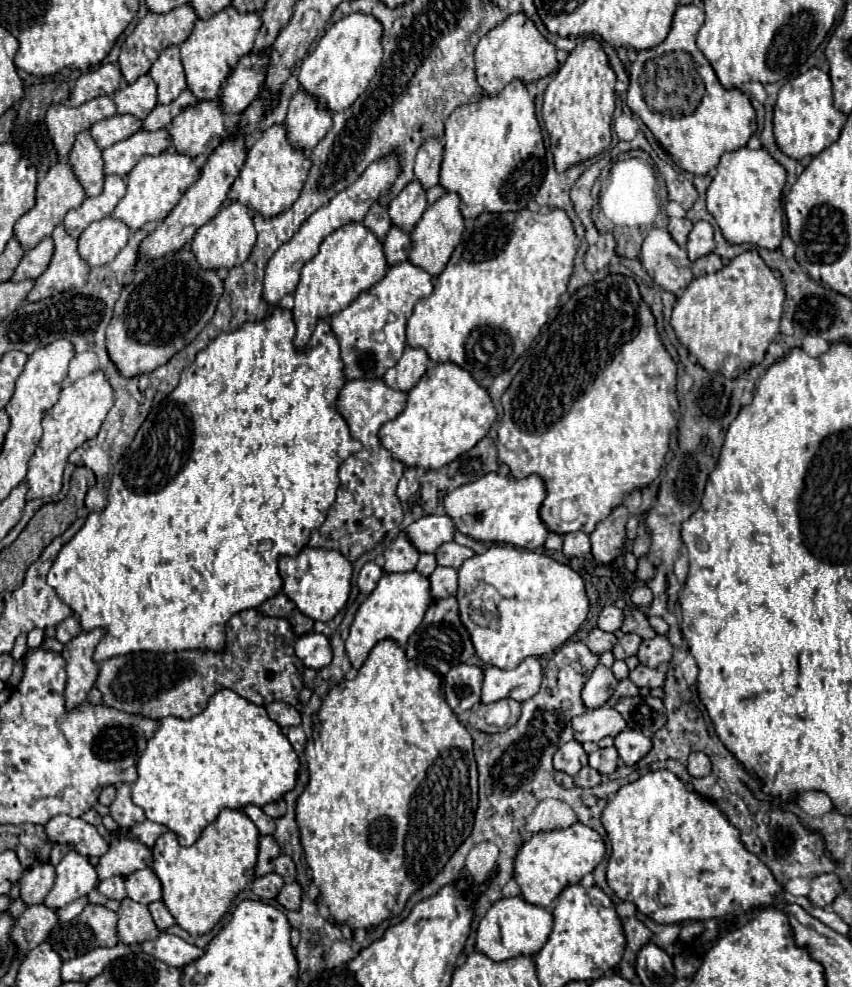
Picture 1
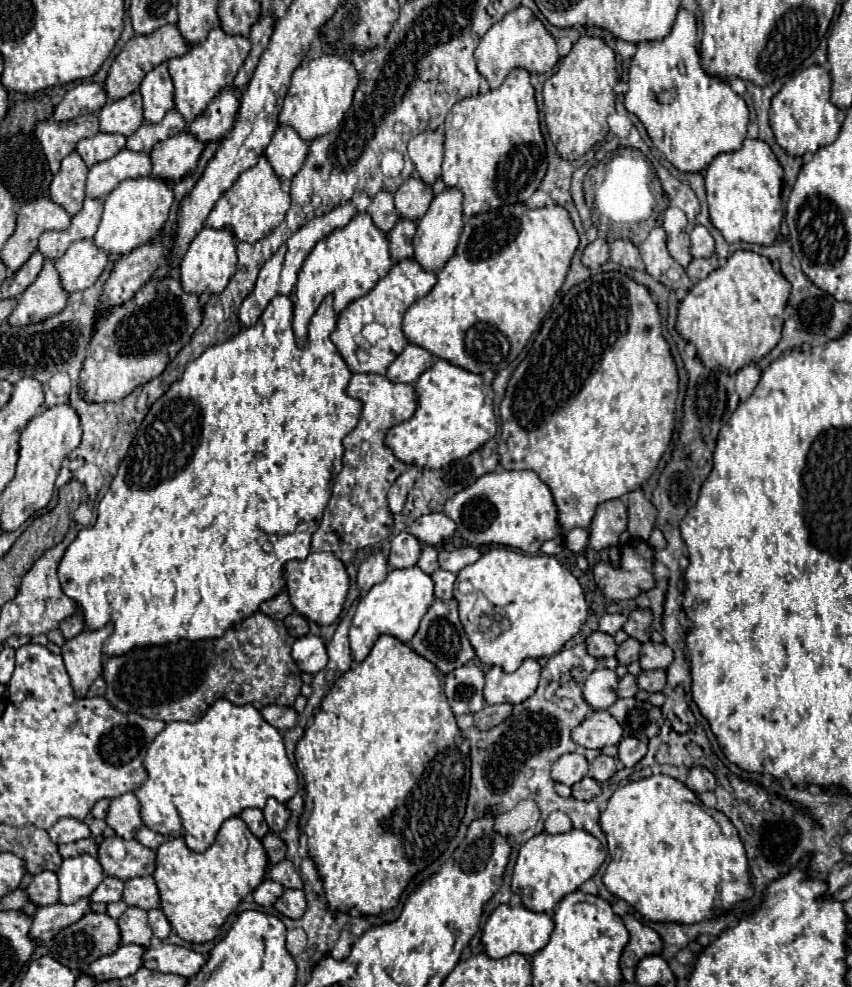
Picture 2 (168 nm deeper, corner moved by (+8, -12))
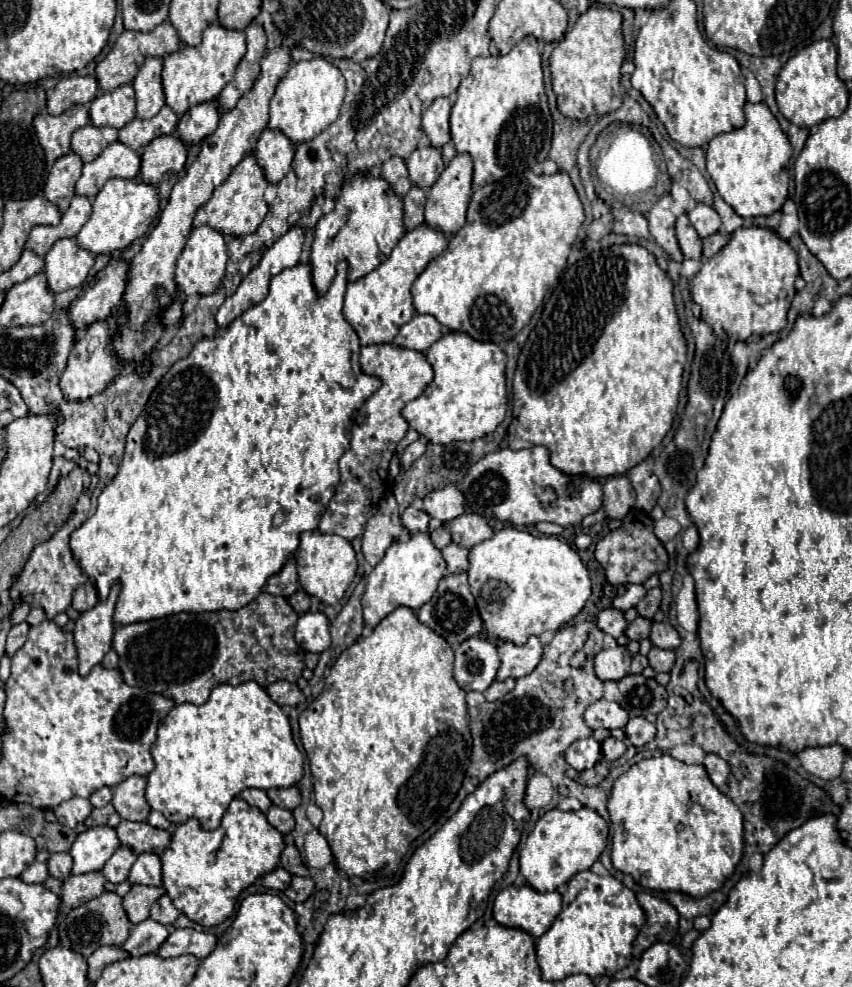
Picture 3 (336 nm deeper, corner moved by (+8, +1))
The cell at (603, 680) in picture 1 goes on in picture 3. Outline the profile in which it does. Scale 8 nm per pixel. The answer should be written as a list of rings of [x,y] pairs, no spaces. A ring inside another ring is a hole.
[[[616,646],[612,650],[602,650],[594,658],[594,670],[600,680],[620,680],[628,674],[632,656],[626,646]]]

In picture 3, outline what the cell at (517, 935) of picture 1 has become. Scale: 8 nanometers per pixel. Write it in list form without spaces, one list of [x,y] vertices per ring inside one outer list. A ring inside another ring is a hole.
[[[532,886],[504,888],[494,900],[494,918],[504,926],[518,926],[540,938],[562,910],[560,892],[538,892]]]

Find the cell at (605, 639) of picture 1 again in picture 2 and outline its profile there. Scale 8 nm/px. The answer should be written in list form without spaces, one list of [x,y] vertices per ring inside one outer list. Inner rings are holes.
[[[594,631],[588,639],[586,639],[586,651],[596,657],[596,659],[606,659],[606,657],[614,657],[618,645],[614,643],[614,639],[606,633]]]

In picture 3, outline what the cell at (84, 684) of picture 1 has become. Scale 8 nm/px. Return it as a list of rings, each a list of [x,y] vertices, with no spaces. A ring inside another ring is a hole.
[[[114,584],[108,598],[98,602],[92,610],[82,612],[74,628],[74,640],[80,658],[80,674],[86,676],[92,666],[102,662],[112,648],[114,634],[114,606],[120,592],[120,584]]]

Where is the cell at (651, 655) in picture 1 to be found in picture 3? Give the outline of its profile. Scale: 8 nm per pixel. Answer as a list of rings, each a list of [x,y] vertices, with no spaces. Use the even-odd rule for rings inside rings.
[[[654,622],[652,632],[650,632],[650,640],[654,646],[664,648],[664,650],[674,650],[680,646],[680,634],[668,622]]]

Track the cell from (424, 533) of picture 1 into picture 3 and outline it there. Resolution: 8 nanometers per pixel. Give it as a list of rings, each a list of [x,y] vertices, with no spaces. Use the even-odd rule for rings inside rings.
[[[448,484],[444,488],[432,490],[424,498],[424,510],[432,518],[438,518],[442,522],[450,522],[456,516],[464,514],[464,510],[466,510],[464,494],[462,494],[462,490],[456,484]]]

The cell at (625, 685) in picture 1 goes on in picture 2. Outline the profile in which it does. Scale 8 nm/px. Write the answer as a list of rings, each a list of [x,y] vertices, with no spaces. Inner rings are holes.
[[[624,675],[622,679],[620,679],[620,683],[618,683],[618,689],[616,689],[616,693],[618,693],[618,697],[620,699],[626,699],[626,697],[634,697],[636,695],[636,691],[638,691],[638,687],[636,687],[636,677],[634,675]]]

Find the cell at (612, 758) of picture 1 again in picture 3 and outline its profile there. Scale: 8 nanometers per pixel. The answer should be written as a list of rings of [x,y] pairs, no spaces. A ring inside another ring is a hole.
[[[608,736],[604,742],[602,742],[602,752],[604,752],[604,758],[608,762],[620,758],[624,752],[626,752],[626,744],[622,740],[616,740],[612,736]]]

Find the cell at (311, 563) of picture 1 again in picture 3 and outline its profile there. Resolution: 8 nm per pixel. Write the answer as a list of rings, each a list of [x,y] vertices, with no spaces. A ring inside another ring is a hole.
[[[318,530],[302,534],[302,540],[296,552],[296,562],[298,562],[300,586],[310,596],[318,596],[324,604],[332,604],[332,606],[344,596],[358,568],[354,548],[346,538],[340,538],[336,534],[320,534]]]

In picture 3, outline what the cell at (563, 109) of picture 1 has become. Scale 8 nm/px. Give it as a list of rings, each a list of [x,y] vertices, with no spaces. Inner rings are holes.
[[[592,6],[584,14],[578,16],[576,24],[564,34],[564,38],[556,44],[550,56],[550,72],[552,86],[558,94],[558,110],[564,116],[584,120],[590,114],[608,114],[620,108],[622,92],[620,92],[620,66],[624,62],[624,36],[622,36],[622,14],[608,6]]]

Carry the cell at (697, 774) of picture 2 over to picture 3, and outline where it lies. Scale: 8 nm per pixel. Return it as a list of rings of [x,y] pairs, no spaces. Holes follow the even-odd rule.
[[[708,754],[704,758],[704,766],[708,770],[708,776],[710,780],[720,788],[720,790],[726,790],[728,786],[728,776],[730,776],[730,766],[726,760],[722,760],[718,754]]]

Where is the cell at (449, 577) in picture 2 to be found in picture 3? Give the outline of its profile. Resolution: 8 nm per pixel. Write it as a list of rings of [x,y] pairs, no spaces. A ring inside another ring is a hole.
[[[450,542],[442,550],[442,554],[444,554],[444,560],[448,564],[448,572],[460,574],[460,572],[466,572],[468,570],[468,554],[470,554],[468,548],[464,548],[464,546],[456,544],[456,542]]]

